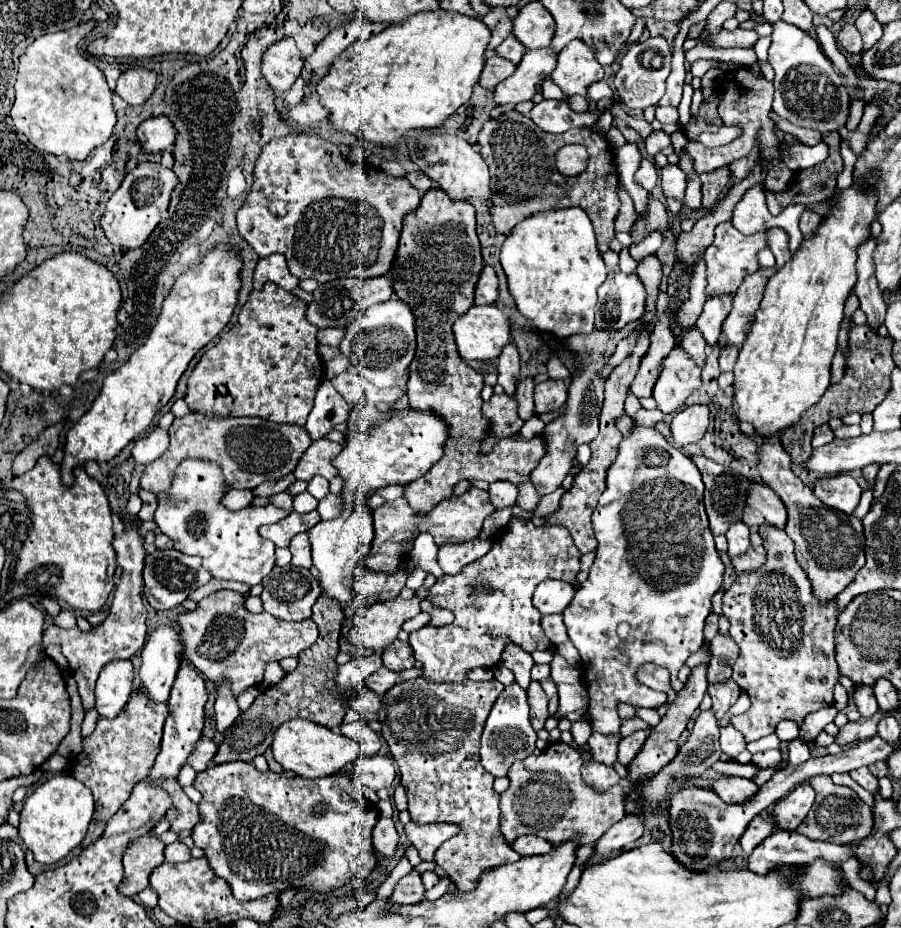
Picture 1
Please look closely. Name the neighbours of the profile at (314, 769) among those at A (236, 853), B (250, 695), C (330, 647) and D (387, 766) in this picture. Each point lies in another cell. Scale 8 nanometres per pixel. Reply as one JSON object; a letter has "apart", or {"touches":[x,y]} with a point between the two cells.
{"A":{"touches":[318,777]},"B":"apart","C":{"touches":[300,718]},"D":{"touches":[361,756]}}

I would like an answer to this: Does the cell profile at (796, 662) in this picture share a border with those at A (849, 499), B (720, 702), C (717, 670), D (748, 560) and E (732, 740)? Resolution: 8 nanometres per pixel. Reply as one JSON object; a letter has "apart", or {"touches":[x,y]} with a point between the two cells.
{"A":"apart","B":{"touches":[736,683]},"C":{"touches":[737,654]},"D":{"touches":[761,566]},"E":{"touches":[738,730]}}

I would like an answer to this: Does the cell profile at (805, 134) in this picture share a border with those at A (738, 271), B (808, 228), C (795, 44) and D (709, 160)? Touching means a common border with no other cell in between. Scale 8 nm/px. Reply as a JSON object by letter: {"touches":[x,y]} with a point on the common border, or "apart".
{"A":"apart","B":"apart","C":{"touches":[795,124]},"D":{"touches":[774,121]}}

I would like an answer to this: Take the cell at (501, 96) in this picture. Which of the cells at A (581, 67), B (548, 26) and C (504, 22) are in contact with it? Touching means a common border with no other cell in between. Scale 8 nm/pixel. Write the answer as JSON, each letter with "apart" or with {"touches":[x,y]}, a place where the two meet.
{"A":{"touches":[555,64]},"B":{"touches":[538,47]},"C":"apart"}

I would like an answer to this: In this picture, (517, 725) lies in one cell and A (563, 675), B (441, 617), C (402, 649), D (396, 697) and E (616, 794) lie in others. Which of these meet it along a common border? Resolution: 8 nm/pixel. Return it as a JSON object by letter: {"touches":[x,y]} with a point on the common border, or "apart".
{"A":"apart","B":"apart","C":"apart","D":{"touches":[481,734]},"E":{"touches":[518,760]}}

